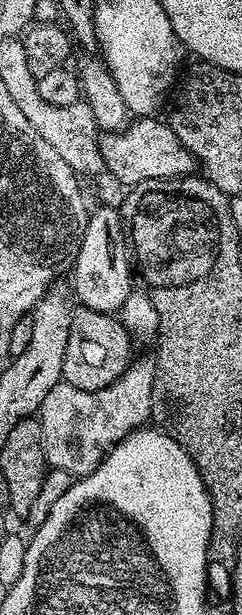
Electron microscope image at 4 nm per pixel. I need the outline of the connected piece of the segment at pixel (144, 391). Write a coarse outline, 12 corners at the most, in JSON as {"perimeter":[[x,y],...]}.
{"perimeter":[[154,358],[39,407],[48,468],[82,477],[151,419]]}

